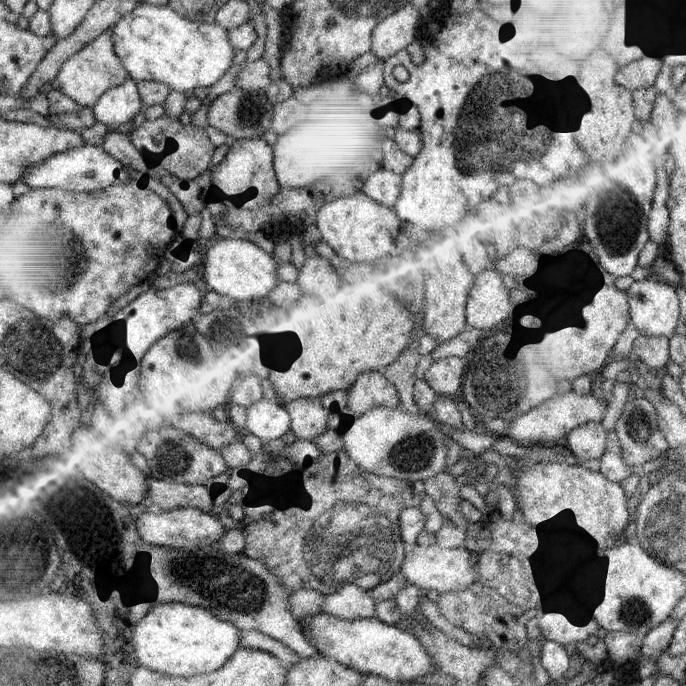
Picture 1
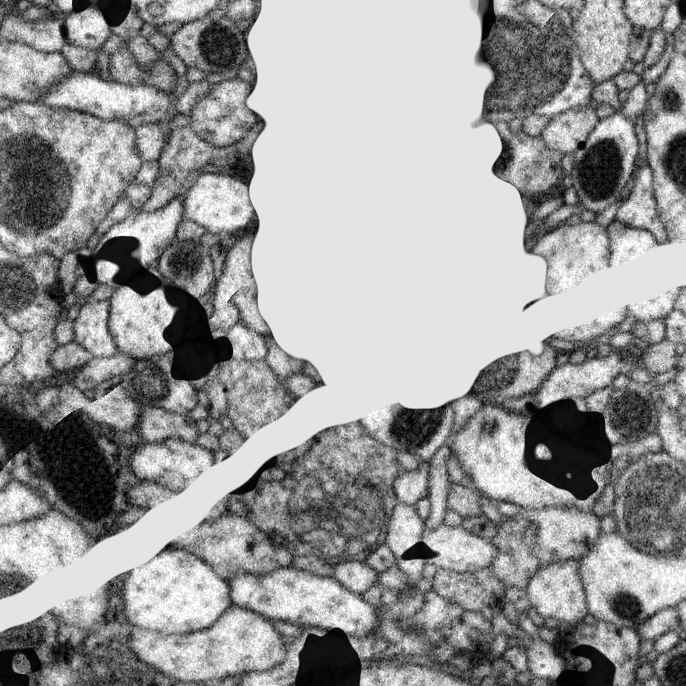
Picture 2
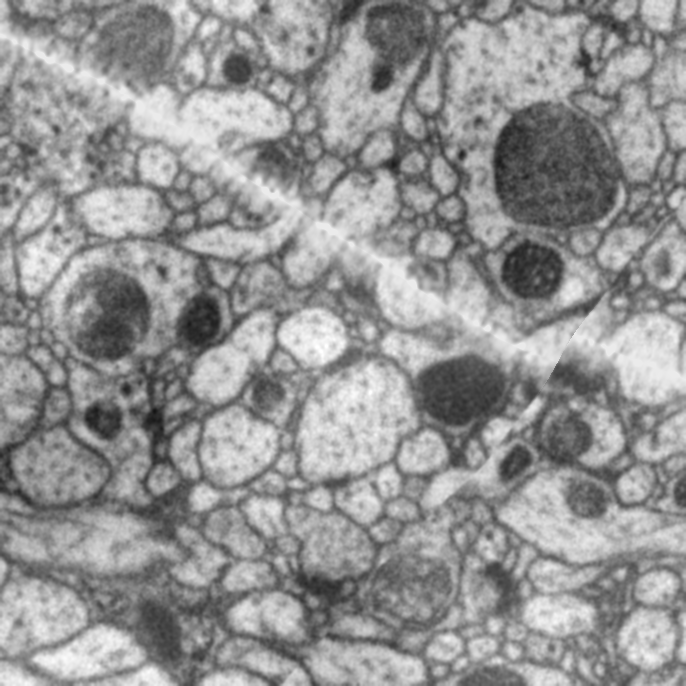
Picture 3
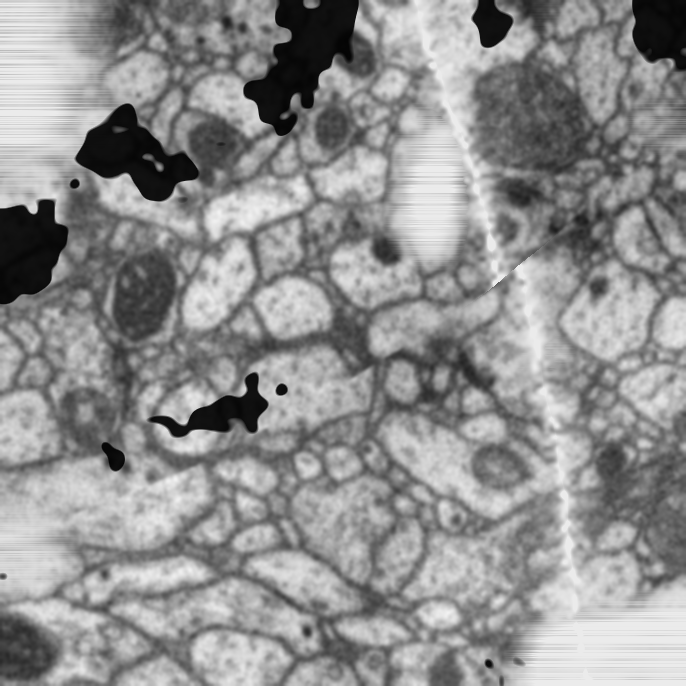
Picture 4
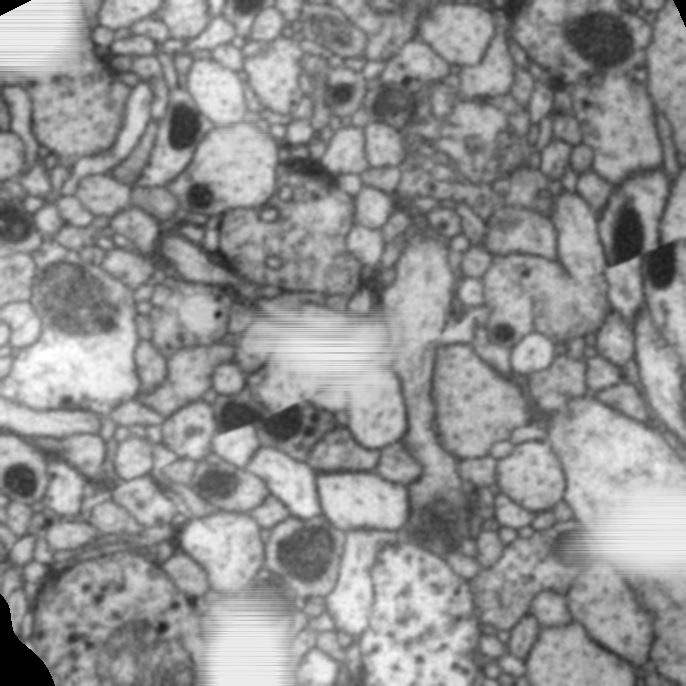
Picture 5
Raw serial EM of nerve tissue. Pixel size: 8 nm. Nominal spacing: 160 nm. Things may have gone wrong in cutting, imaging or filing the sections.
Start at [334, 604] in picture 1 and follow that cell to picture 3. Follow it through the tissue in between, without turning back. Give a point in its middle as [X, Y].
[445, 646]

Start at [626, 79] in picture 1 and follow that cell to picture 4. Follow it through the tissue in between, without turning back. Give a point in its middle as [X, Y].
[641, 89]

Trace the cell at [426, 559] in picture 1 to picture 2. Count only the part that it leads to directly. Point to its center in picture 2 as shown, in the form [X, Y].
[454, 549]

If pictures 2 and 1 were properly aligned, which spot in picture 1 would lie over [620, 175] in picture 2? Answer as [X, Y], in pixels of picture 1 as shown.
[642, 234]

